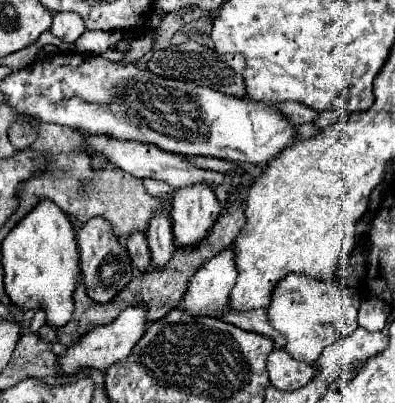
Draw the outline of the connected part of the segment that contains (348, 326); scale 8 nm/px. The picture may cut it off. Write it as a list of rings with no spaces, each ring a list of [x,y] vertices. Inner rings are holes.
[[[292,273],[276,283],[266,313],[270,325],[286,339],[282,351],[296,361],[314,363],[324,347],[358,329],[358,307],[360,295],[356,291],[344,291],[334,279],[314,279],[304,273]]]

